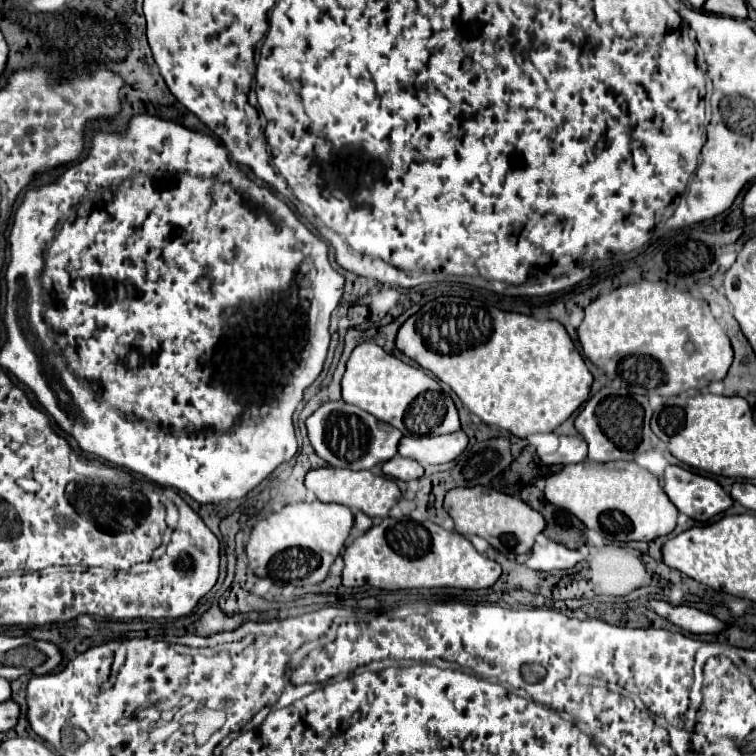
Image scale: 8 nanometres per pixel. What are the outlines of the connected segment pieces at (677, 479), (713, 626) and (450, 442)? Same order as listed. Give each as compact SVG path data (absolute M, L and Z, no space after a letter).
M669 465L663 479L663 489L679 513L685 513L695 521L705 523L733 505L733 499L715 479L691 473L679 465Z
M651 601L649 607L669 619L671 623L675 623L677 627L681 627L683 631L689 631L689 633L695 633L695 635L705 635L705 633L719 633L719 631L725 631L729 625L721 619L717 619L715 615L709 615L709 613L703 613L695 607L687 607L687 605L681 605L681 607L673 607L665 601Z
M463 431L439 435L439 437L403 437L399 441L399 453L415 459L421 465L449 463L467 447L467 435Z

